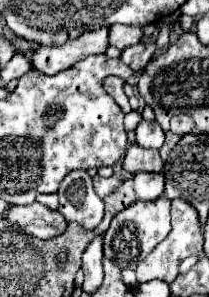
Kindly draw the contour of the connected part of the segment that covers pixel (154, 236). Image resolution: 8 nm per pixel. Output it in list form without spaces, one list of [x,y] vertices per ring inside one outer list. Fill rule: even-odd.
[[[158,197],[156,201],[136,201],[134,205],[120,211],[110,229],[104,233],[104,257],[114,261],[120,269],[136,269],[136,265],[162,241],[168,237],[170,225],[170,199]]]

